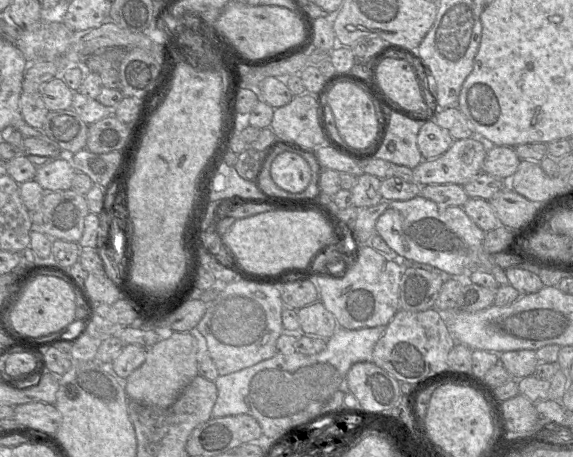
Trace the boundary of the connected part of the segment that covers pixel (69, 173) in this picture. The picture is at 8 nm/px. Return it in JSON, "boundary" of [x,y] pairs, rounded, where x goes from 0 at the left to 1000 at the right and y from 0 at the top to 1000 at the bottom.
{"boundary":[[[106,341],[98,350],[65,368],[59,394],[80,418],[119,416],[133,372],[119,341]]]}

